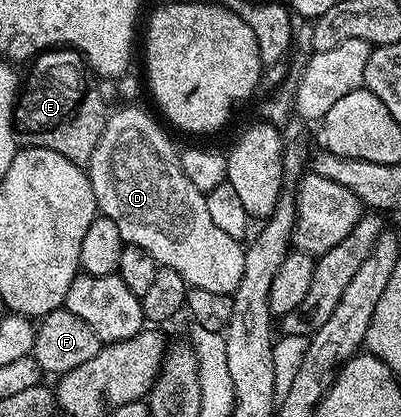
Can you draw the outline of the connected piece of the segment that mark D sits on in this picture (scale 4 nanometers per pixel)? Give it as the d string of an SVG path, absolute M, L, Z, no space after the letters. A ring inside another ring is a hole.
M125 104L120 108L122 110L117 110L114 114L112 111L106 117L103 136L99 136L99 144L95 144L95 152L91 152L87 163L89 183L91 184L93 195L97 201L98 211L104 217L110 218L115 222L115 228L119 228L119 236L121 237L122 243L143 248L143 252L150 254L157 261L158 266L175 268L175 272L179 272L179 276L183 276L183 280L189 286L207 288L207 292L219 292L220 294L228 294L231 296L235 292L235 288L239 288L239 280L243 280L245 246L238 239L227 236L227 232L222 232L221 229L215 228L215 220L211 220L211 215L207 212L205 194L199 188L195 188L195 184L191 184L191 180L187 180L187 176L183 176L178 147L173 147L172 140L165 135L166 127L160 121L157 123L147 111L140 110L137 104Z

